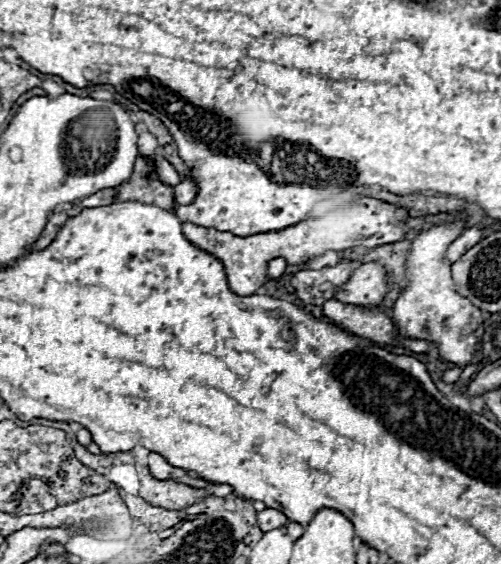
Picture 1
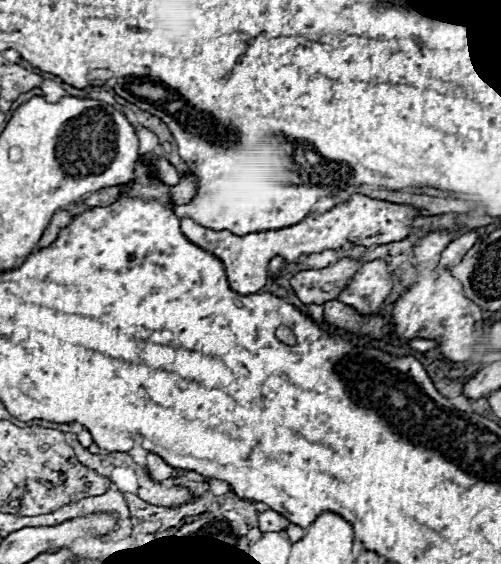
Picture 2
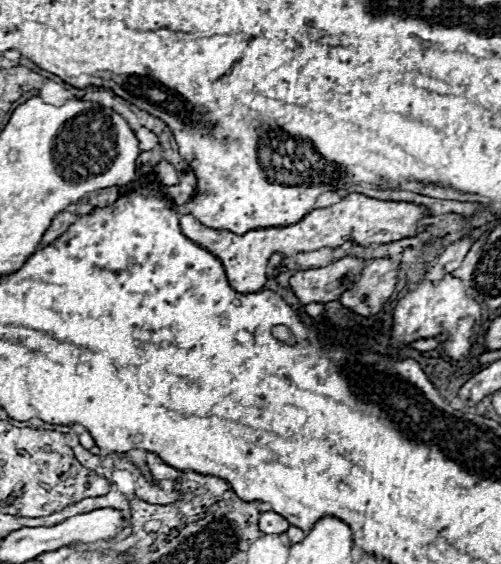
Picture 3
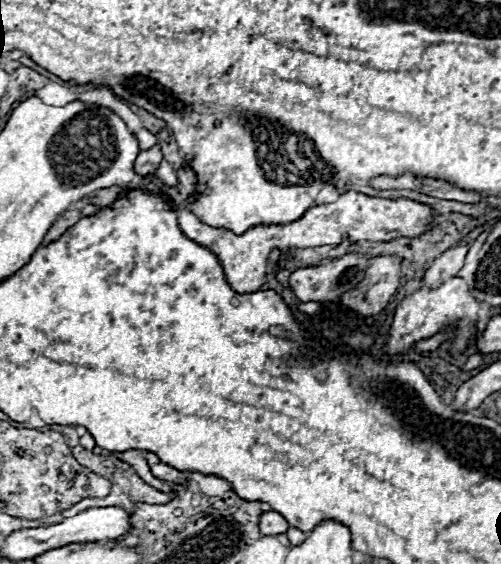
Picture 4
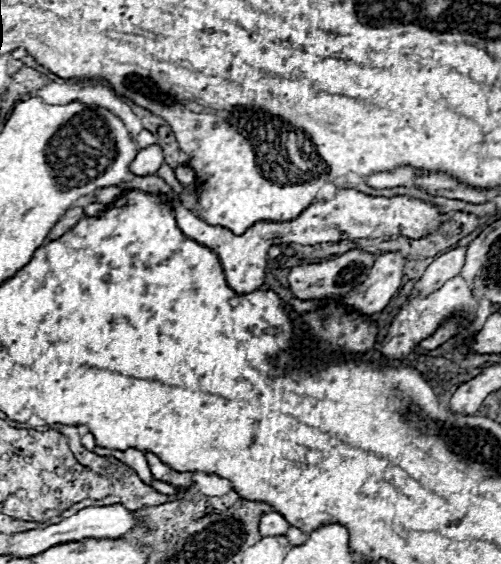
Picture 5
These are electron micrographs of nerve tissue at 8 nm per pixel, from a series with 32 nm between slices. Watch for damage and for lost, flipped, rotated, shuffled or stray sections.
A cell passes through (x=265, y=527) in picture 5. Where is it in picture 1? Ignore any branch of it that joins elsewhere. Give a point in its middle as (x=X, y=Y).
(x=267, y=519)

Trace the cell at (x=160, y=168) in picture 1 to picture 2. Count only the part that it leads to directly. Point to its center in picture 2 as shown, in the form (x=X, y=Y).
(x=165, y=172)

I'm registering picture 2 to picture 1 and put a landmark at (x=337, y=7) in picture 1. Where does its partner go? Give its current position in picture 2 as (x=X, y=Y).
(x=337, y=7)

